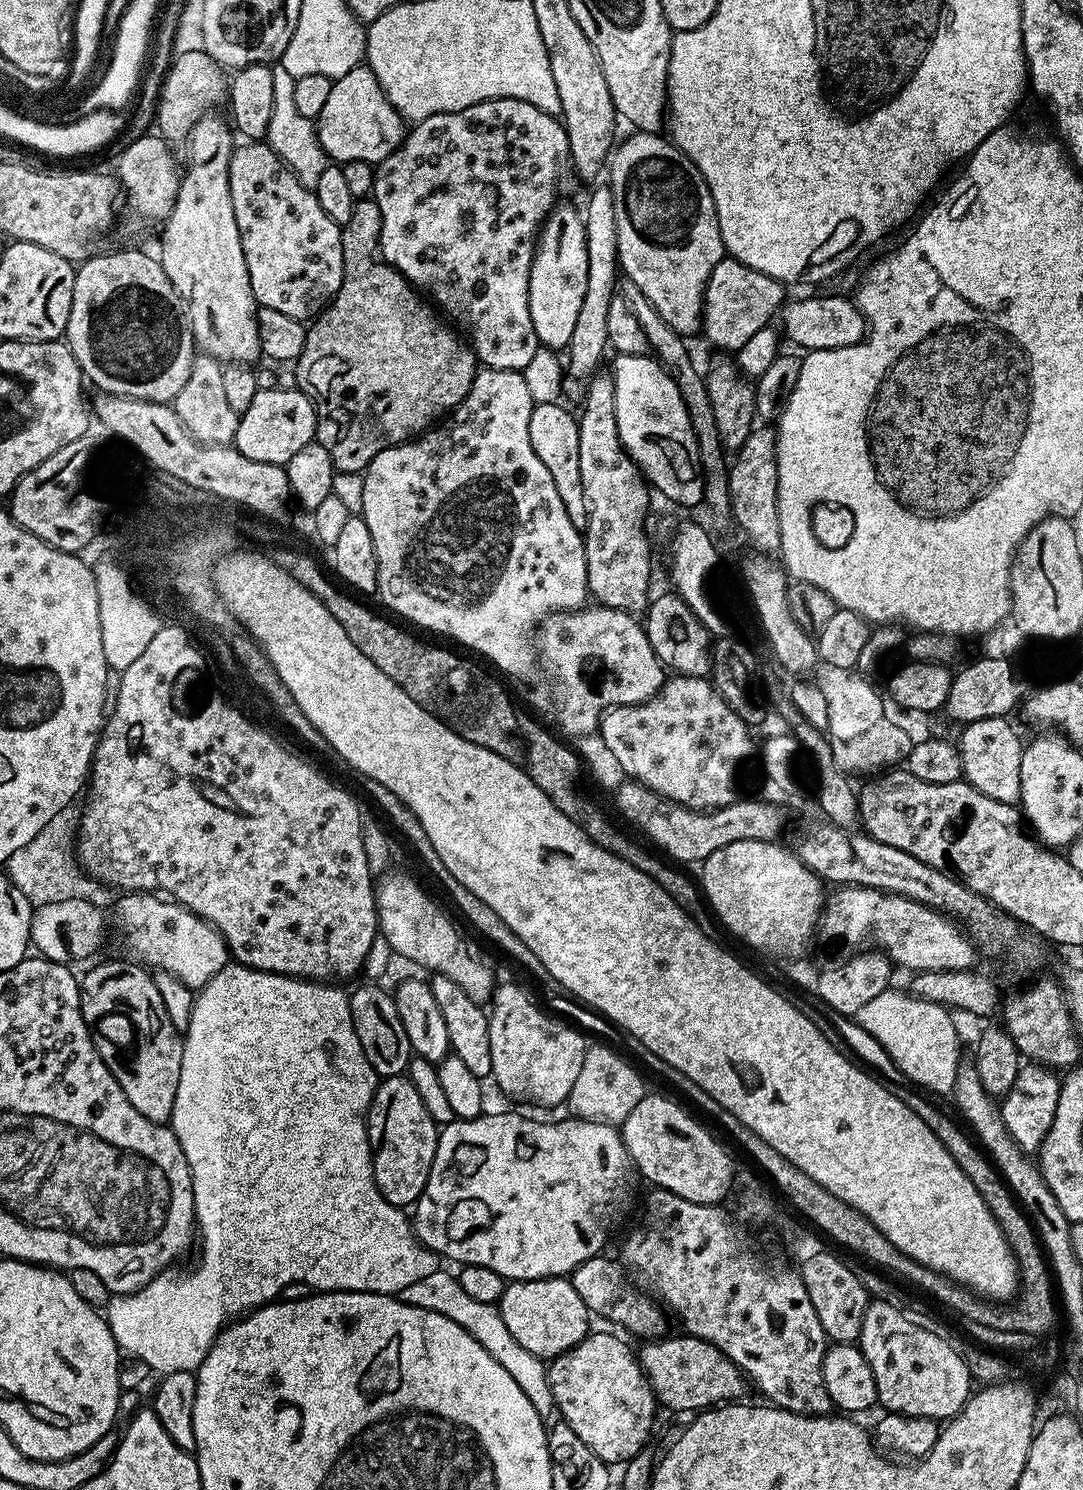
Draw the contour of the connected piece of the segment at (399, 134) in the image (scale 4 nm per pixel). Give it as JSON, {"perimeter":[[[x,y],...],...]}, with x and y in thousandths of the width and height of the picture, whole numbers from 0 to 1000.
{"perimeter":[[[333,44],[307,54],[305,64],[297,70],[297,77],[290,81],[294,95],[304,108],[315,111],[321,109],[349,111],[372,95],[375,81],[356,66],[343,46]]]}

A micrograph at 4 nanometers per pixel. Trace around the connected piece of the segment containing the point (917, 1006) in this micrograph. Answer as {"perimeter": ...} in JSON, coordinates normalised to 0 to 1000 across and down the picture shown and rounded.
{"perimeter":[[[821,664],[811,667],[811,670],[804,672],[800,672],[800,675],[792,678],[789,685],[796,691],[800,691],[803,696],[811,698],[836,725],[854,734],[875,734],[880,732],[888,713],[886,695],[883,693],[879,682],[880,680],[869,674],[855,672],[835,664]]]}

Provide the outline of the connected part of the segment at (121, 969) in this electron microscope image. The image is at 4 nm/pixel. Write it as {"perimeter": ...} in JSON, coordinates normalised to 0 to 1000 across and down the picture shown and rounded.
{"perimeter":[[[100,644],[97,647],[84,648],[86,650],[74,658],[76,683],[83,691],[94,713],[98,713],[109,729],[113,729],[120,742],[124,742],[127,748],[139,750],[139,753],[155,754],[161,745],[161,734],[164,734],[164,721],[168,718],[170,699],[161,686],[157,686],[153,675],[150,675],[150,670],[146,668],[138,650],[128,646],[121,646],[117,647],[114,644]]]}

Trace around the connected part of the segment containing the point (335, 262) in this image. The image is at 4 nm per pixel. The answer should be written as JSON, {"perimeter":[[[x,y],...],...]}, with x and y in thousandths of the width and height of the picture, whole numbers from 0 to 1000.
{"perimeter":[[[225,95],[212,106],[212,133],[216,136],[216,146],[220,149],[220,157],[223,162],[223,170],[227,173],[227,181],[231,184],[233,199],[240,207],[258,208],[268,213],[287,215],[299,209],[312,197],[318,186],[318,174],[314,162],[315,151],[309,150],[294,138],[289,127],[279,125],[275,119],[253,103],[246,95]]]}

